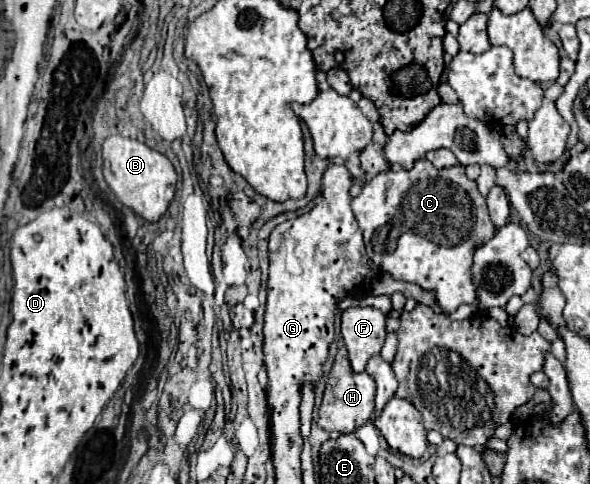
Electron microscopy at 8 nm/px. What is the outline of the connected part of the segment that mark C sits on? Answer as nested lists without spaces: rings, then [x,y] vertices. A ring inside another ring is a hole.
[[[418,159],[412,169],[390,169],[370,179],[358,197],[352,199],[354,217],[364,231],[368,257],[384,271],[382,251],[390,249],[390,241],[398,239],[402,231],[412,231],[442,247],[454,247],[470,239],[470,245],[484,245],[496,233],[490,221],[486,199],[480,195],[474,181],[464,175],[464,167],[456,165],[438,171],[428,159]],[[470,189],[470,203],[468,203]]]

